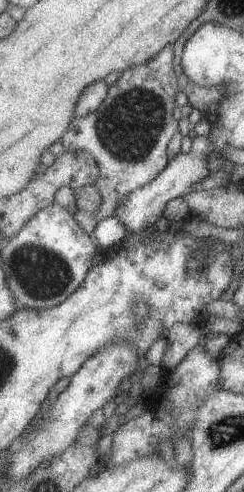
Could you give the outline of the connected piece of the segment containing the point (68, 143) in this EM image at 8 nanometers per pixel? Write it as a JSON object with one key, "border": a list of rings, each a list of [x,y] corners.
{"border":[[[167,44],[160,53],[144,61],[142,65],[128,68],[118,81],[110,86],[106,101],[88,117],[76,116],[66,135],[62,136],[61,141],[66,152],[90,151],[101,169],[101,178],[97,183],[103,197],[101,208],[96,213],[86,213],[79,209],[75,215],[88,235],[94,237],[97,225],[104,219],[114,216],[120,203],[126,201],[130,193],[150,183],[166,168],[168,155],[164,155],[164,147],[168,139],[172,137],[172,133],[176,131],[176,119],[172,117],[172,107],[174,107],[174,95],[178,93],[179,82],[176,81],[177,77],[174,75],[173,49],[173,44]]]}

